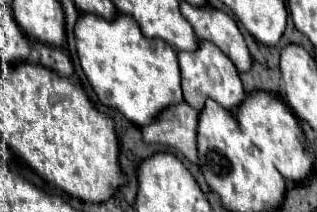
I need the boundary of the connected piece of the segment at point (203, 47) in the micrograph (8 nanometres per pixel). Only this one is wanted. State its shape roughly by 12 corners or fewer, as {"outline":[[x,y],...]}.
{"outline":[[215,45],[179,51],[183,97],[235,111],[247,97],[235,65]]}

